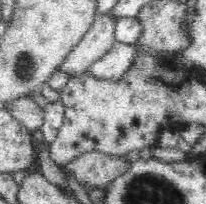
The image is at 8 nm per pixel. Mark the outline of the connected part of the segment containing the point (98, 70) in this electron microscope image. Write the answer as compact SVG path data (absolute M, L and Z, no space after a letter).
M113 42L108 50L99 59L93 62L89 73L101 79L113 79L117 81L122 73L127 71L130 59L135 55L133 42L129 45Z

